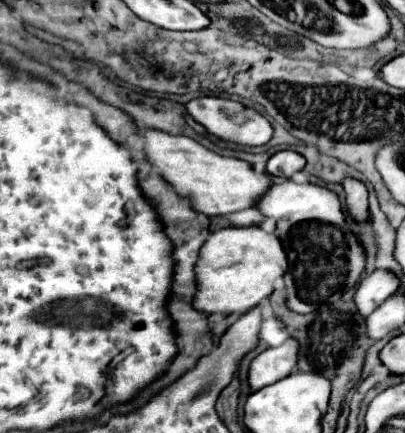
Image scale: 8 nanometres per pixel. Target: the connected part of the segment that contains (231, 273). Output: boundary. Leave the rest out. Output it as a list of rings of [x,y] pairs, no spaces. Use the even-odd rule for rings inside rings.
[[[260,226],[248,228],[220,228],[208,236],[200,248],[196,262],[196,290],[194,308],[204,314],[224,314],[242,316],[254,308],[260,300],[272,294],[274,280],[282,276],[288,268],[286,254],[280,240],[274,234],[264,232]]]

